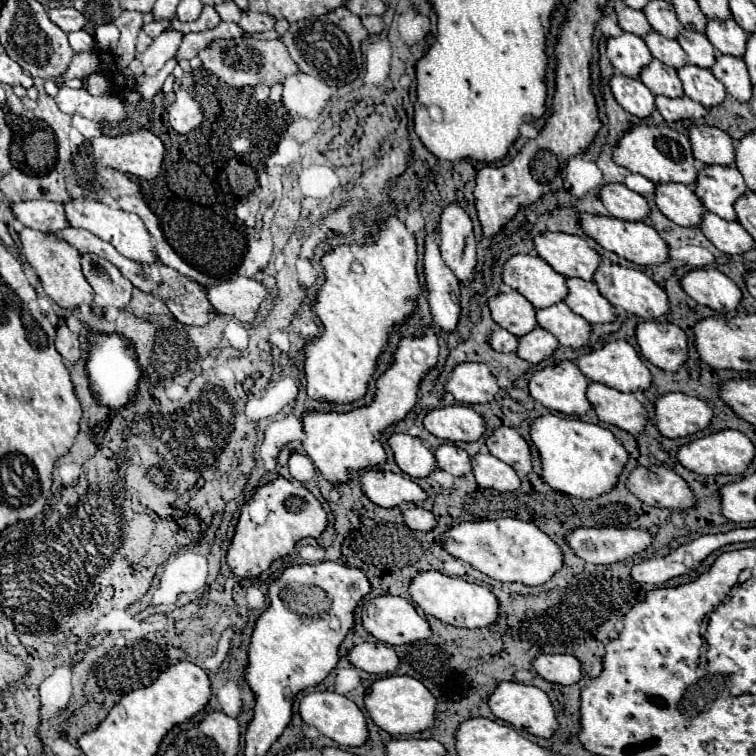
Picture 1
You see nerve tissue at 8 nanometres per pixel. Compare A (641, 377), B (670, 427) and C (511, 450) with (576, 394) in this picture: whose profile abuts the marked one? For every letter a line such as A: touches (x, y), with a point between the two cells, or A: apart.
A: touches (581, 371)
B: apart
C: apart

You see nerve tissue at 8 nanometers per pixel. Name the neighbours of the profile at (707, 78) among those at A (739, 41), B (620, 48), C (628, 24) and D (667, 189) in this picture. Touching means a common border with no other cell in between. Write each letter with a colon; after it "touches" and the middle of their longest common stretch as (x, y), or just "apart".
A: apart
B: apart
C: apart
D: apart

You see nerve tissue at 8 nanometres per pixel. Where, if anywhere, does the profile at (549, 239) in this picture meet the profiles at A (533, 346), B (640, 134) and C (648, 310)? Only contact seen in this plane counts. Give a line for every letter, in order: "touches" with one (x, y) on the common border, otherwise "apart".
A: apart
B: apart
C: touches (595, 270)

